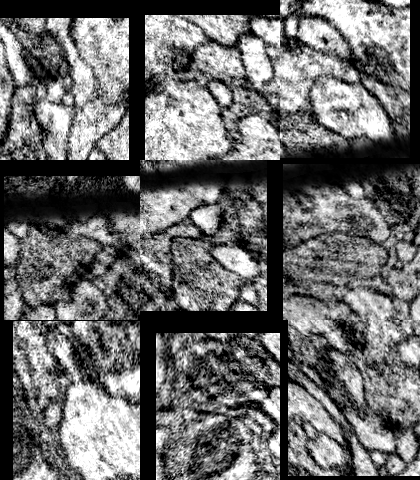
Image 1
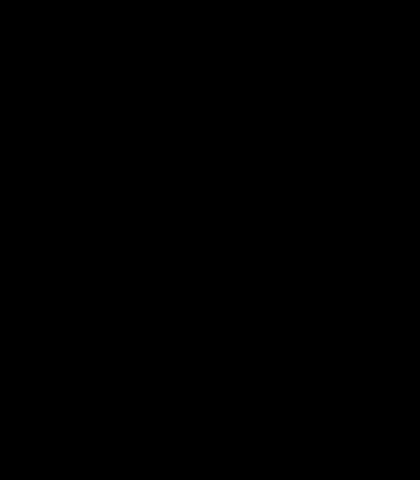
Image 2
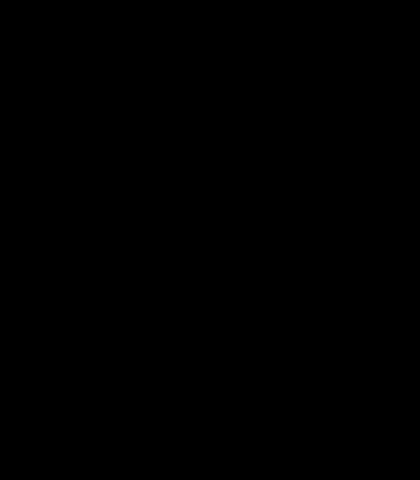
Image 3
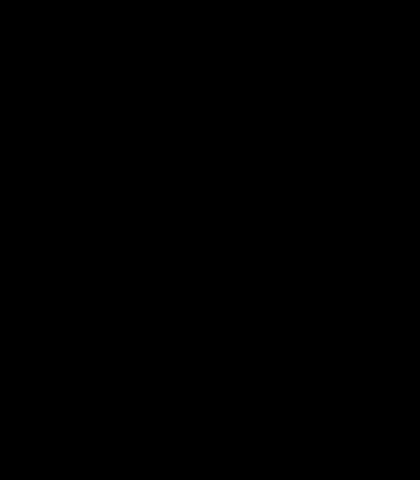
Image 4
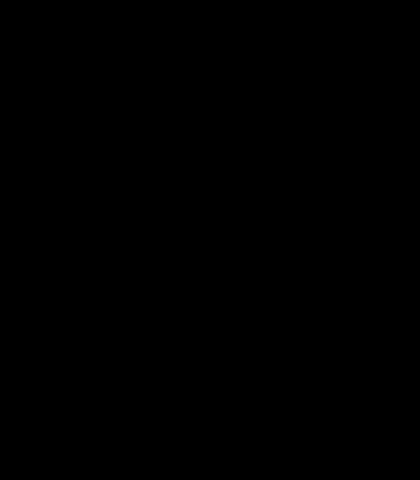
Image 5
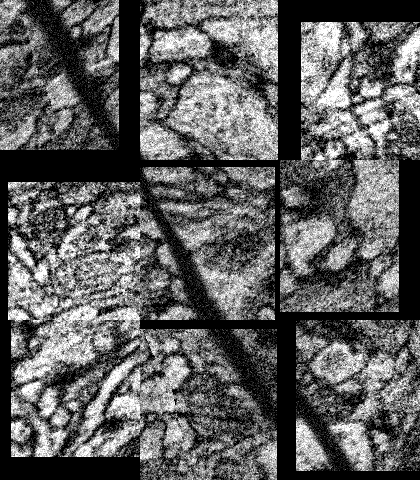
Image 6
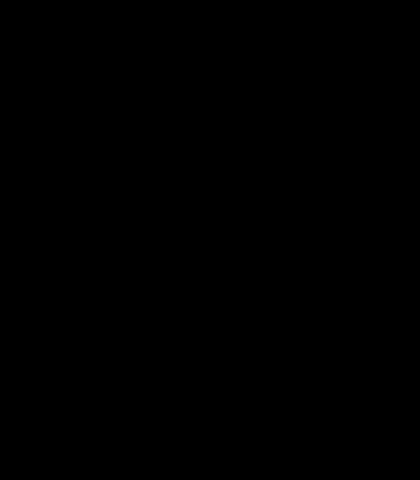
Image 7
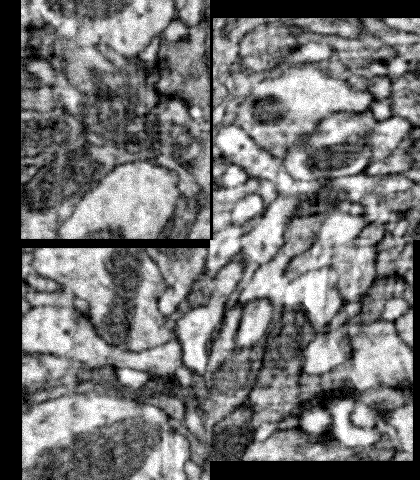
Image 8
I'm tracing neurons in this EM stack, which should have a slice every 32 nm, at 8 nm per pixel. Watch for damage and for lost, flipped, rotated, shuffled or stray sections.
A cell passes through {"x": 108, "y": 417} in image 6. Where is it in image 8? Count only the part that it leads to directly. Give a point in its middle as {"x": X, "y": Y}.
{"x": 336, "y": 230}

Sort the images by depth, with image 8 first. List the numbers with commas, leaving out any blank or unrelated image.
8, 1, 6

